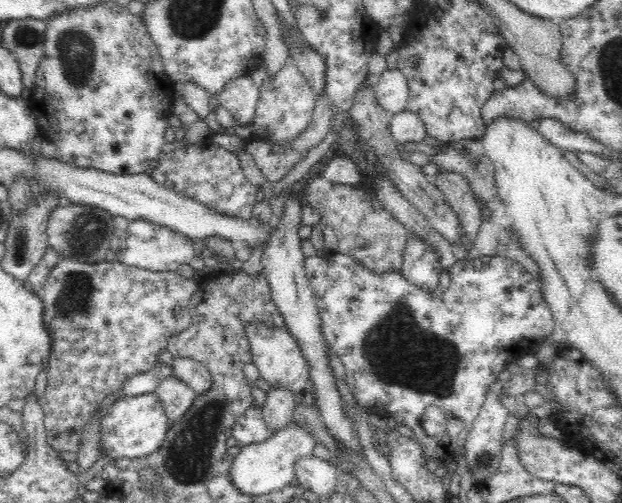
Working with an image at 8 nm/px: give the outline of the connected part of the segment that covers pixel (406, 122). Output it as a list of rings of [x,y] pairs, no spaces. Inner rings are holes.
[[[402,110],[390,114],[389,129],[391,137],[397,144],[421,142],[426,138],[427,130],[420,116],[411,110]]]

